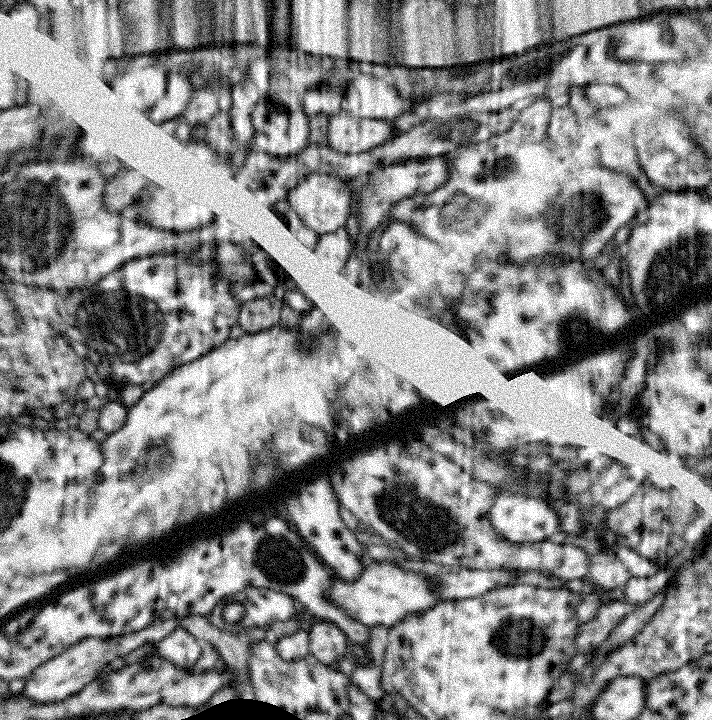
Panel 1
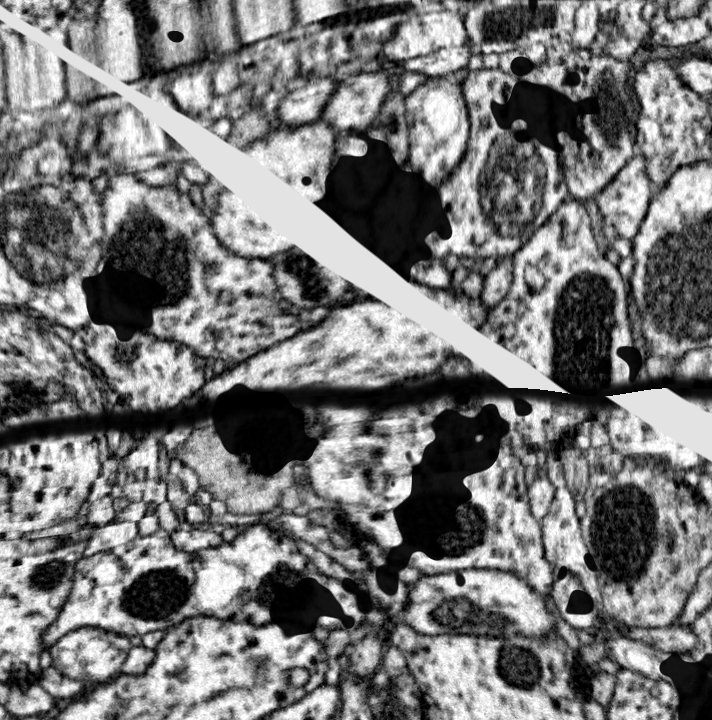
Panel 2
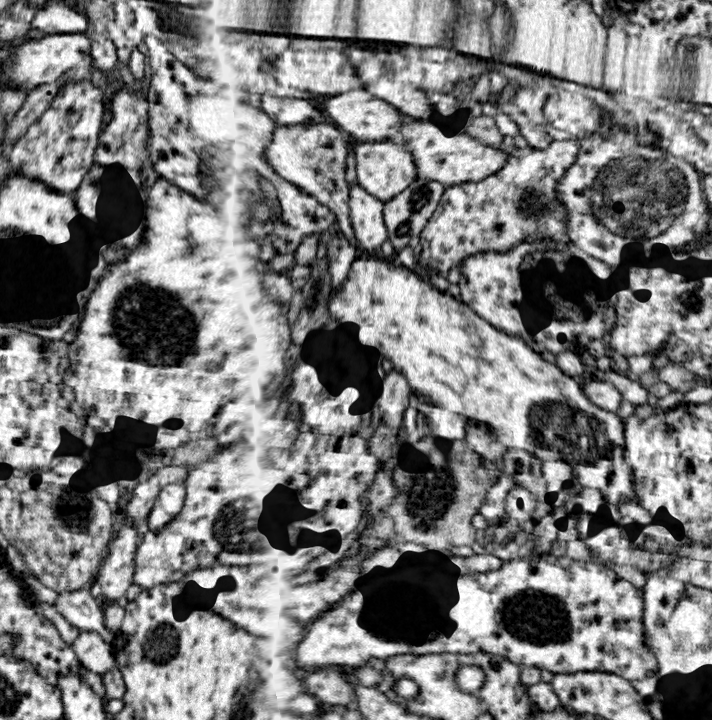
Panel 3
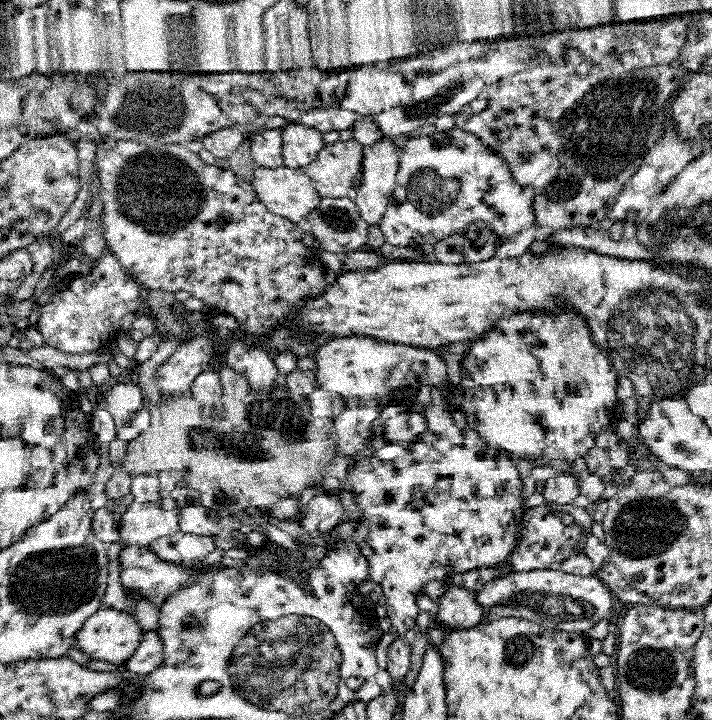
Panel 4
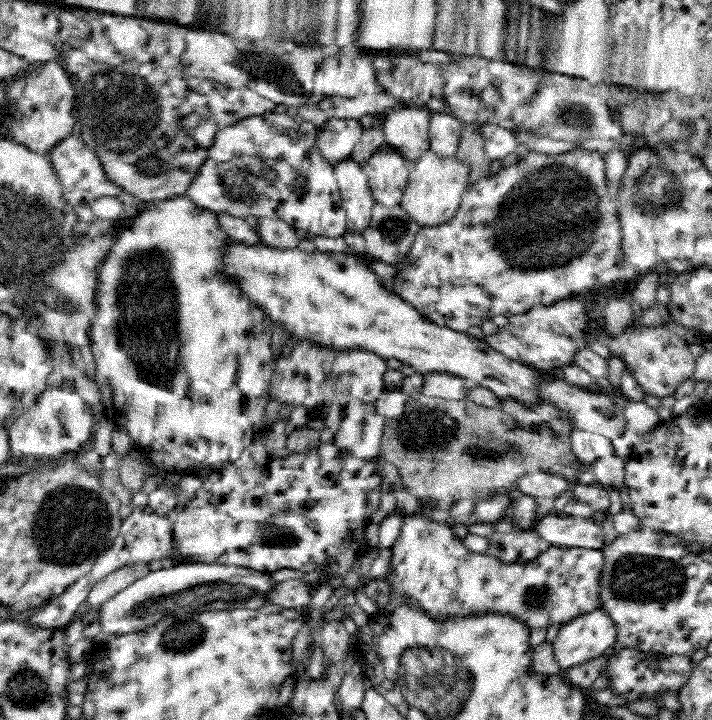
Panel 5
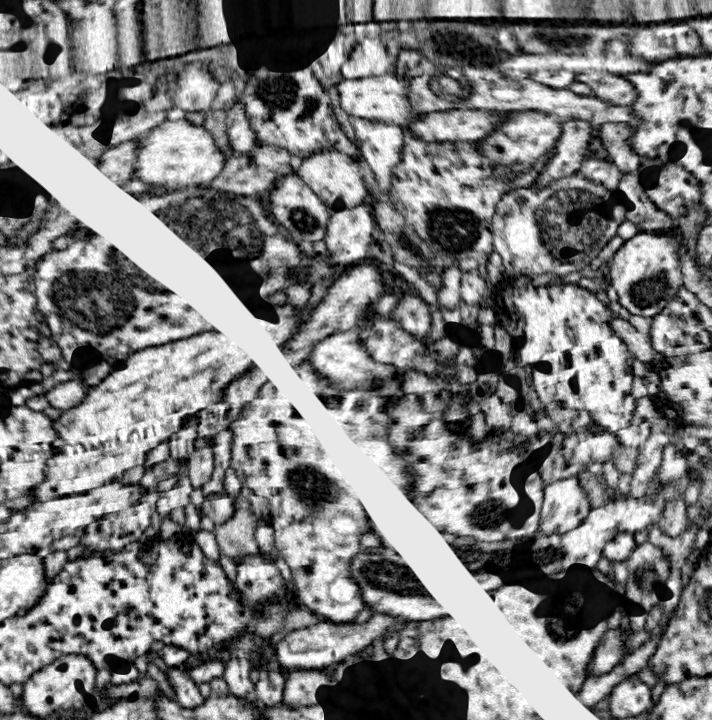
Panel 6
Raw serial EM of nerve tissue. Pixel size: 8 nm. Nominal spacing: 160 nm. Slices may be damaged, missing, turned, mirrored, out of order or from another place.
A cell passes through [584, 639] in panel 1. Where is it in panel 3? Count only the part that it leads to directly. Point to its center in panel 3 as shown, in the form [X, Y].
[80, 608]

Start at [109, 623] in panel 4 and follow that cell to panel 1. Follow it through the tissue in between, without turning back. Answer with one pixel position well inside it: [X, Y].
[69, 673]

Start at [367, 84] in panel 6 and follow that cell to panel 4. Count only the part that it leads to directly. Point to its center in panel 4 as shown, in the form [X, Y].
[301, 143]

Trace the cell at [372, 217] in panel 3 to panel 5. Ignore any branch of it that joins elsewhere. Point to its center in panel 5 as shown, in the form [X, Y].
[352, 183]

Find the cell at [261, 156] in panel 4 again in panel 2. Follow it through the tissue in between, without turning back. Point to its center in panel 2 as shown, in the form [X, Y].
[301, 106]

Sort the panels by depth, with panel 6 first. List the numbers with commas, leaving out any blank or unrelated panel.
6, 1, 3, 2, 5, 4

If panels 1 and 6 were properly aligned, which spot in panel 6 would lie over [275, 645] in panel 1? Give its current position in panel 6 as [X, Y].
[259, 696]

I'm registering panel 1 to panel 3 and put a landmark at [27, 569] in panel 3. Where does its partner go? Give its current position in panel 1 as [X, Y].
[694, 558]

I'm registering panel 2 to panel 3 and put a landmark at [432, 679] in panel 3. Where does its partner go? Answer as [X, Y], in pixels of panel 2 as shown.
[261, 662]

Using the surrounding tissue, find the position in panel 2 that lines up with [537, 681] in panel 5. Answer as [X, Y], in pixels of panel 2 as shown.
[142, 676]

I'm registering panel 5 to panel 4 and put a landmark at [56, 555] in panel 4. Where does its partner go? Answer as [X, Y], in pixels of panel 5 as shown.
[645, 559]

